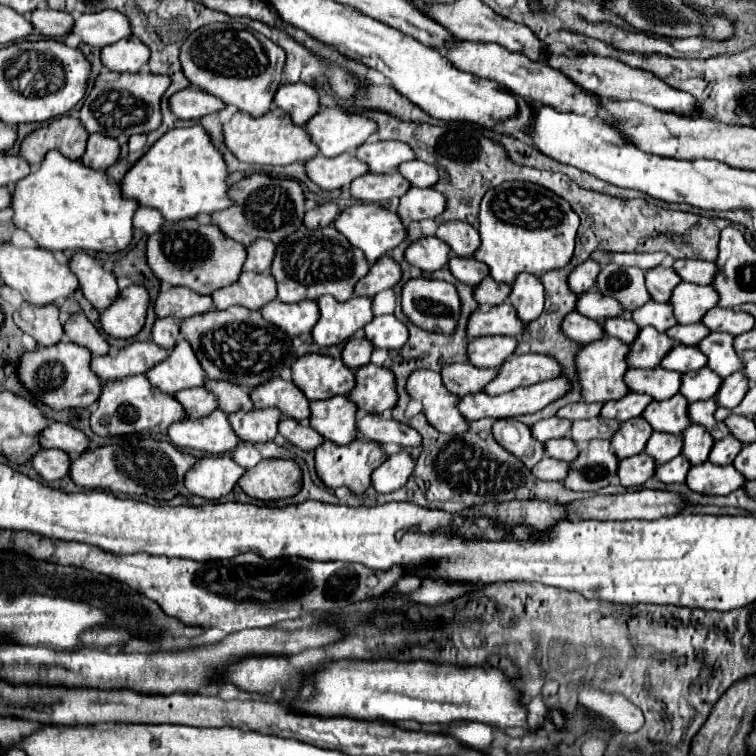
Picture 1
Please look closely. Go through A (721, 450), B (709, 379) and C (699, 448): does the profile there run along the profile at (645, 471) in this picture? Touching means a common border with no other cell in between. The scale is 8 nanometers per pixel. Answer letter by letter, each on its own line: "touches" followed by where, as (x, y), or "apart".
A: apart
B: apart
C: apart

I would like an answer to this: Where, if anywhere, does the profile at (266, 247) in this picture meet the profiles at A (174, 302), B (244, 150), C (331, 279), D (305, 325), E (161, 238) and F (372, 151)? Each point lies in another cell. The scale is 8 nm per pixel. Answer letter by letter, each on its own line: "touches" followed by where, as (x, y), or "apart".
A: apart
B: apart
C: touches (273, 258)
D: apart
E: touches (245, 259)
F: apart

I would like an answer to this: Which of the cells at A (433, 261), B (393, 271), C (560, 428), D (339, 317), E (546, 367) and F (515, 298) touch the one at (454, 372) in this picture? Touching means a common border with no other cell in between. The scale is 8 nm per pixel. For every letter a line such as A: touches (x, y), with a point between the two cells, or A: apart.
A: apart
B: apart
C: apart
D: apart
E: touches (491, 379)
F: apart

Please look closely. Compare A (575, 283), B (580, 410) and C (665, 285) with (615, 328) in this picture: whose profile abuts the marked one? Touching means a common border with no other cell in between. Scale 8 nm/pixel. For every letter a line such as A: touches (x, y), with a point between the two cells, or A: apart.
A: apart
B: apart
C: apart

